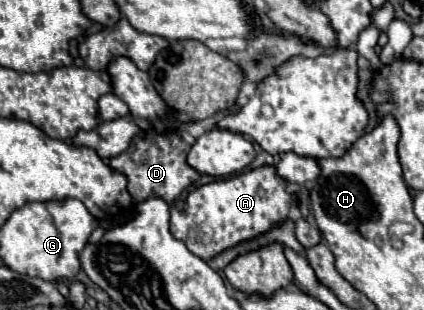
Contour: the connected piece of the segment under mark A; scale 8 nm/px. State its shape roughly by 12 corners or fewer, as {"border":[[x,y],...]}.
{"border":[[274,166],[204,184],[170,232],[202,260],[300,206]]}

